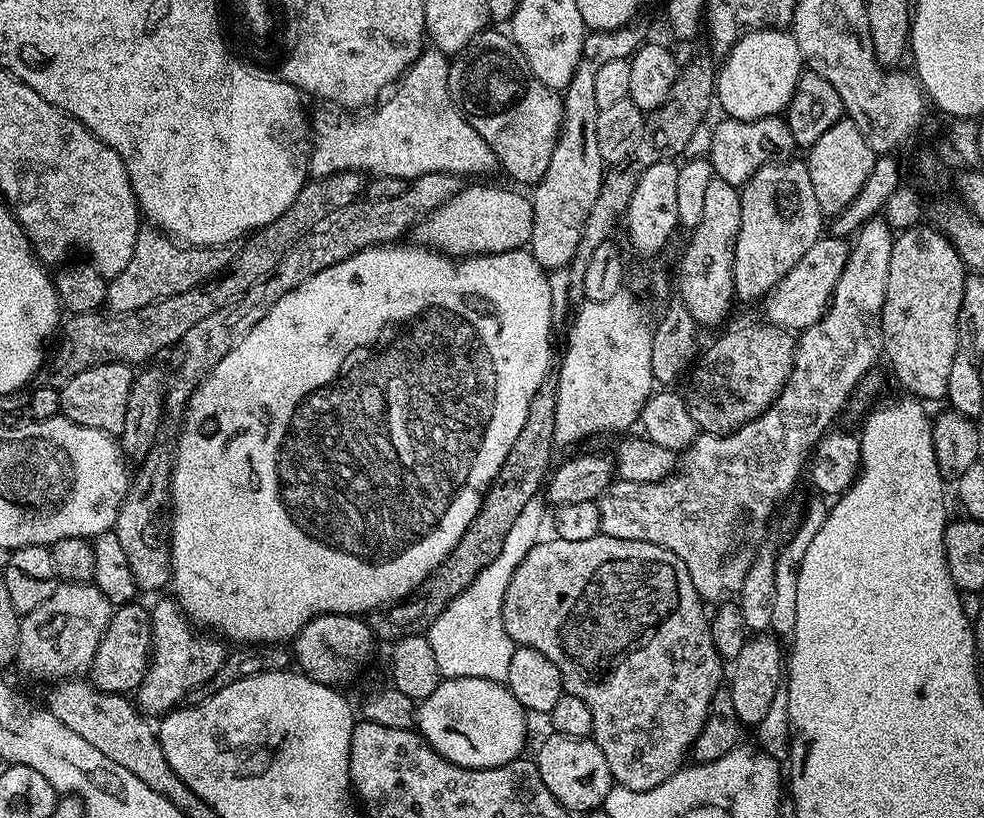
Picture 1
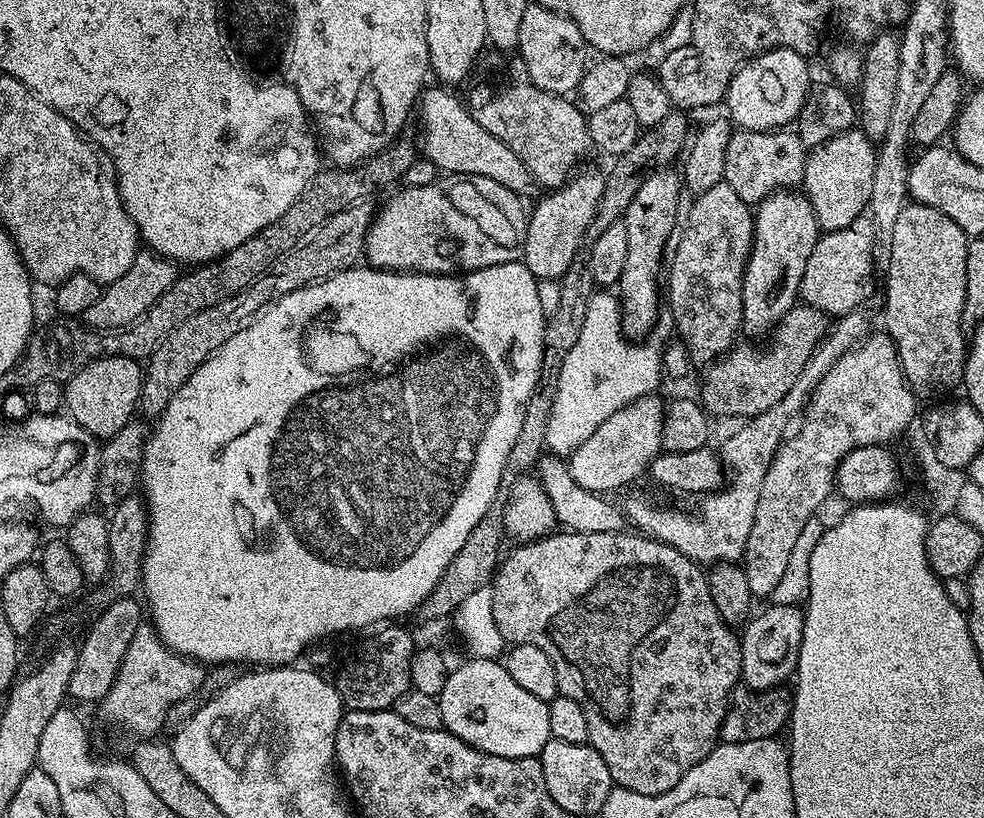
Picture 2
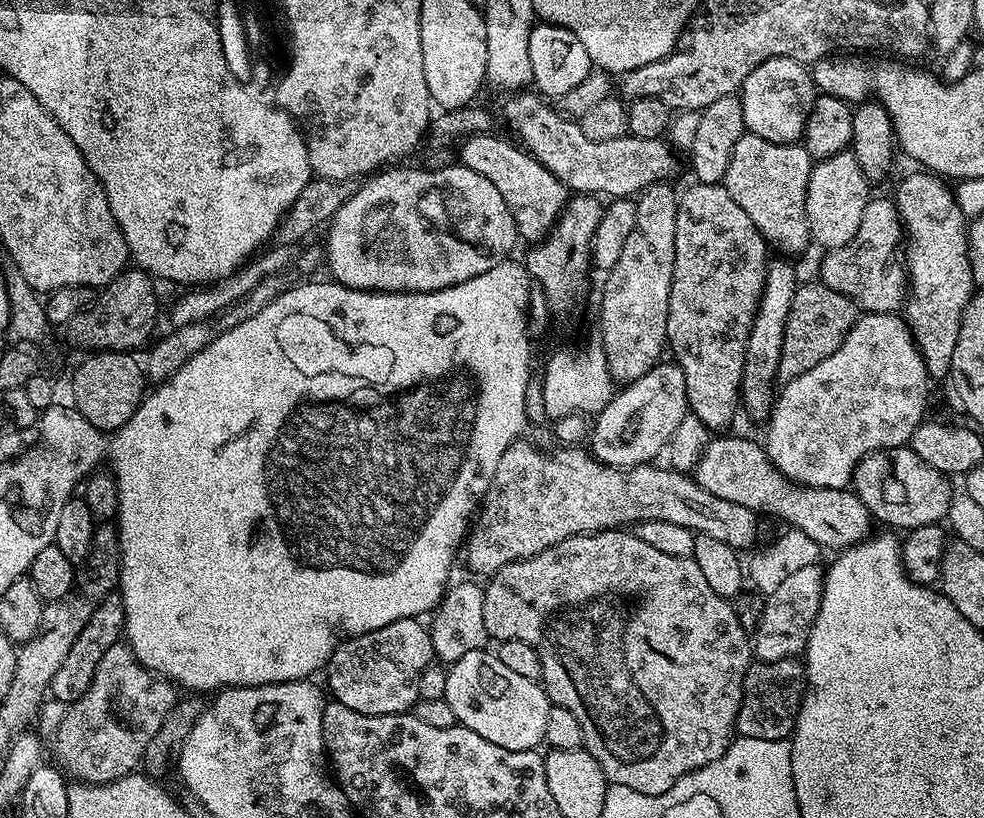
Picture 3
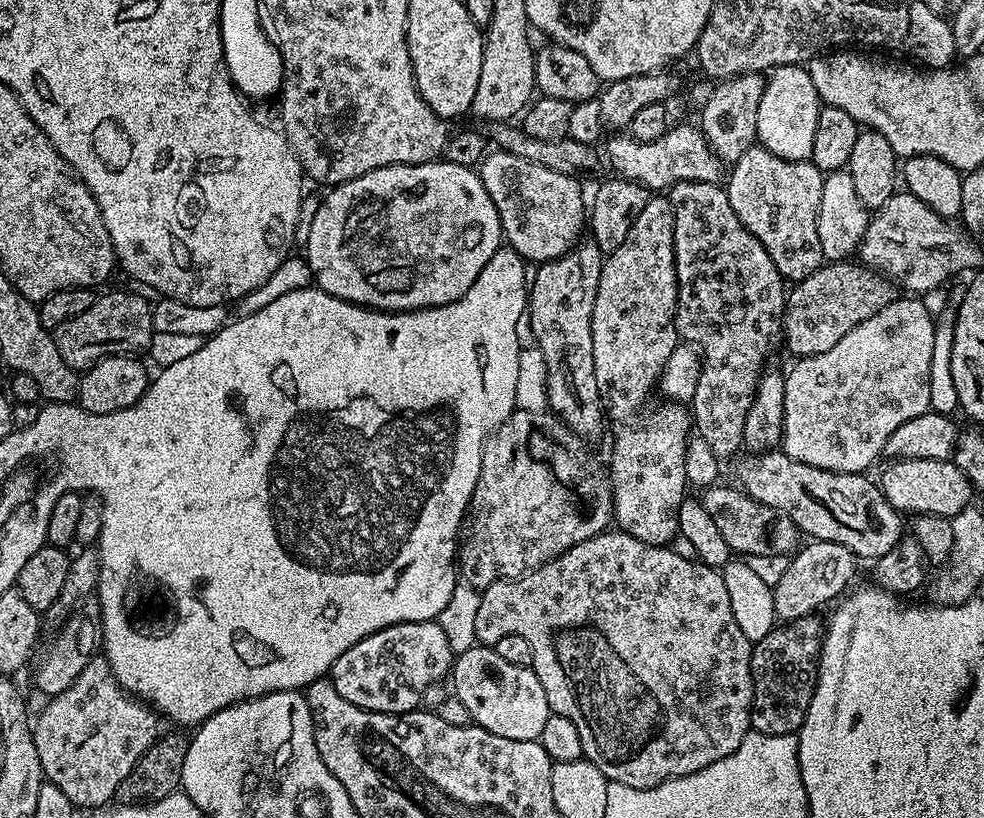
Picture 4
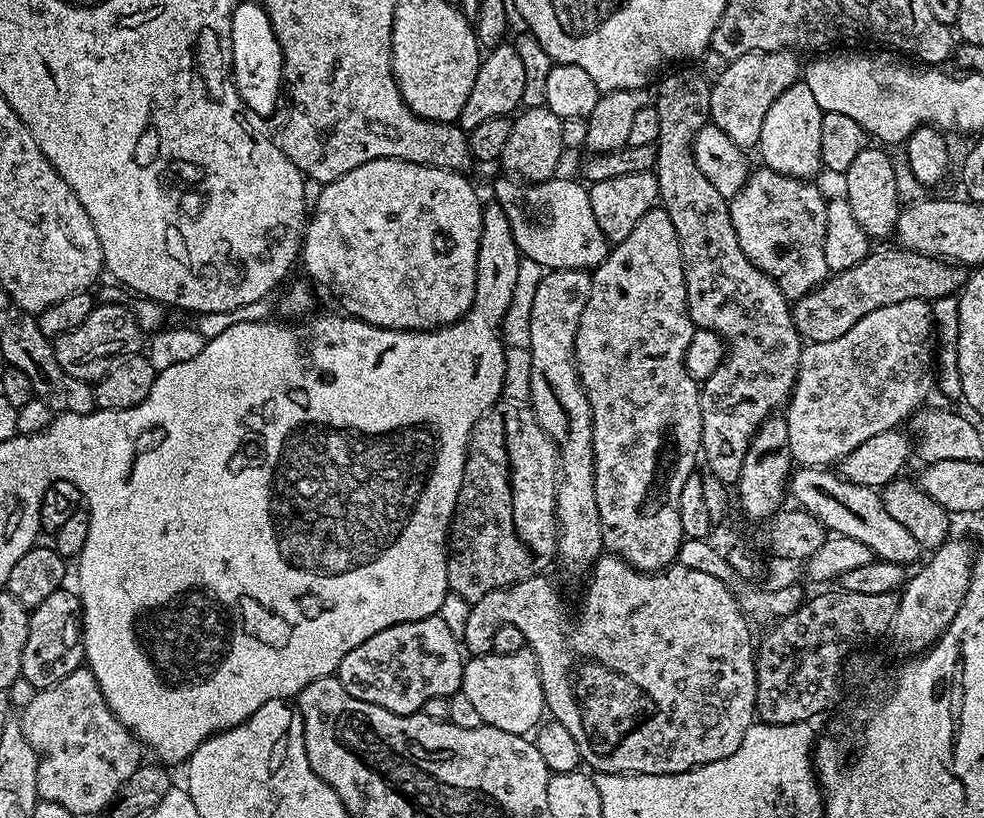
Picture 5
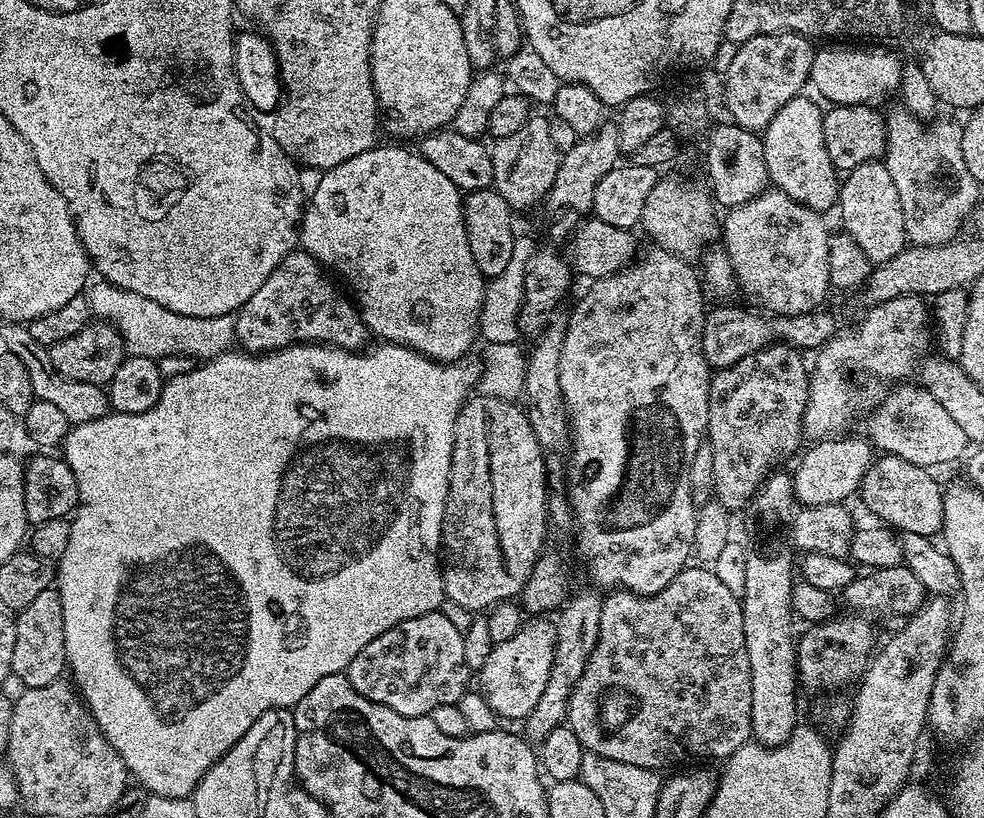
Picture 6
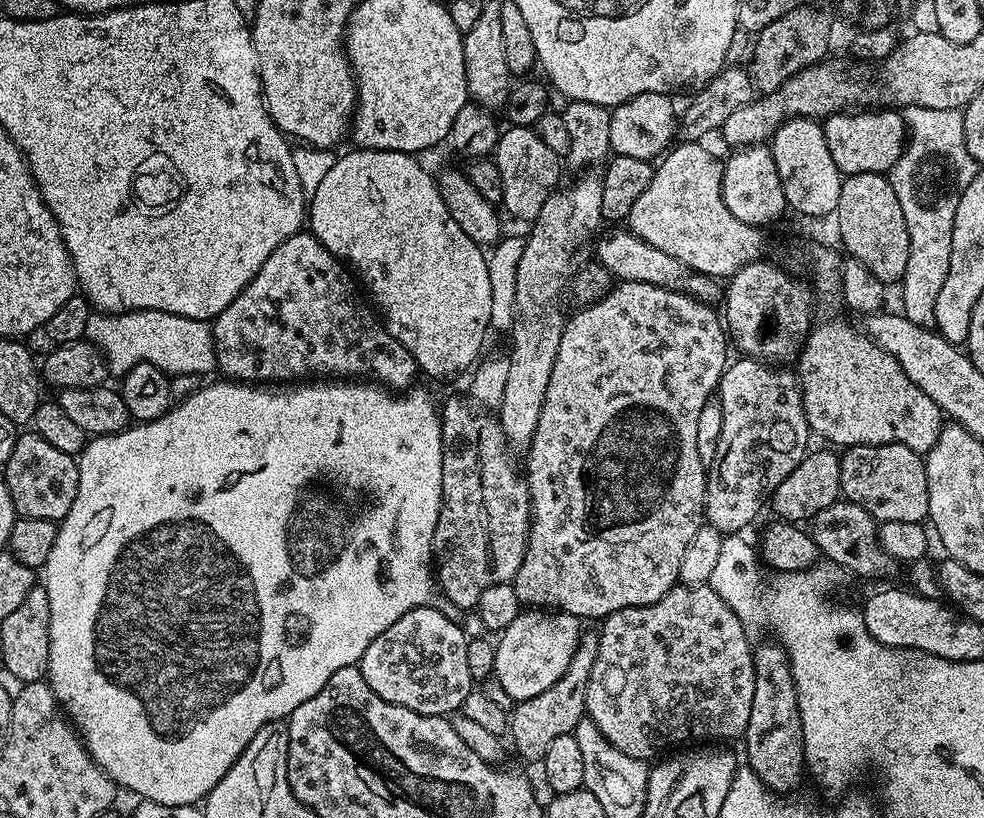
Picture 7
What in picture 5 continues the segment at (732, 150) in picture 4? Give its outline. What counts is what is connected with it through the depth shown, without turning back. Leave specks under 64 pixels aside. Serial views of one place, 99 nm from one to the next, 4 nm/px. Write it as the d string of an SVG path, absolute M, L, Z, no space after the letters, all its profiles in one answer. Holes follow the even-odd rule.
M787 48L770 50L769 52L751 52L727 61L720 72L720 77L712 84L710 94L710 120L727 134L739 148L752 150L759 145L762 134L762 122L766 118L766 110L774 106L774 102L782 93L797 83L802 76L802 60L795 51Z

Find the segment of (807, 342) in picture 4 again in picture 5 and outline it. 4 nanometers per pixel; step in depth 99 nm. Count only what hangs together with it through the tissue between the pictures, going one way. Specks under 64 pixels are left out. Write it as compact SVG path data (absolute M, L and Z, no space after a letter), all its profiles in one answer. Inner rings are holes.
M893 246L889 252L872 250L864 261L856 266L850 266L841 272L829 275L812 292L808 292L801 300L795 301L791 309L792 321L796 330L805 341L817 344L818 342L834 342L834 338L842 338L850 326L854 326L866 314L873 310L882 310L882 306L894 306L894 302L904 302L907 299L922 299L933 302L944 297L955 297L964 287L966 272L961 265L938 256L924 256L921 252L910 252L907 248Z

